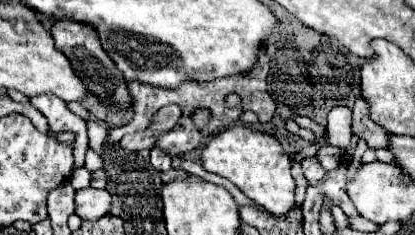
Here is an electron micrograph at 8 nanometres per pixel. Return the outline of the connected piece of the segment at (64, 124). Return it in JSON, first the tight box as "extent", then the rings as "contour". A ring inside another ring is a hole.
{"extent":[29,94,89,169],"contour":[[[45,94],[45,96],[29,98],[29,100],[49,120],[49,126],[53,132],[75,132],[74,169],[83,167],[86,150],[89,146],[87,122],[83,122],[79,116],[75,116],[67,108],[67,104],[57,96]]]}

